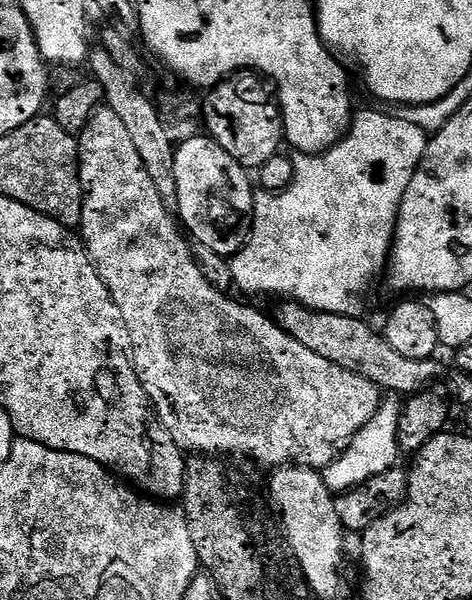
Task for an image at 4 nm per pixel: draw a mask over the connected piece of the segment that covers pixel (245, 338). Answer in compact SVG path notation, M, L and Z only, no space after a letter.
M107 107L97 109L96 114L86 123L86 127L78 134L80 146L80 182L84 192L82 203L82 219L78 230L79 236L88 250L88 257L94 263L102 283L110 291L114 303L118 303L118 311L122 311L122 319L126 323L128 344L132 365L136 369L138 379L146 391L148 398L164 423L164 430L174 439L174 443L188 455L231 455L236 459L247 459L257 466L307 466L310 469L323 471L330 463L337 461L346 451L349 441L370 419L374 419L382 404L382 391L370 379L362 379L362 375L354 375L354 371L346 371L338 367L338 363L330 363L330 359L322 359L322 355L314 355L314 351L302 347L298 339L294 339L286 331L282 331L271 316L259 313L240 301L231 301L227 292L216 289L206 279L200 269L200 262L189 238L182 232L173 210L158 195L158 187L154 187L149 172L145 171L142 155L138 155L129 132L126 131L122 119L114 115Z

